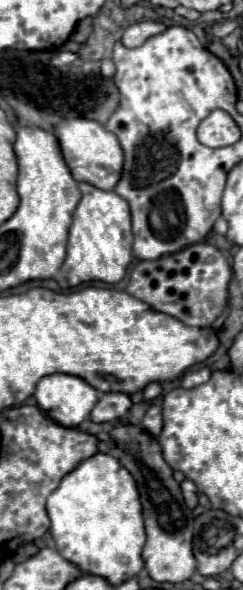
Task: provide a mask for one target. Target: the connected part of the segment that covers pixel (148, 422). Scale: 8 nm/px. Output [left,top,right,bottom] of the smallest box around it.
[141,404,163,436]

